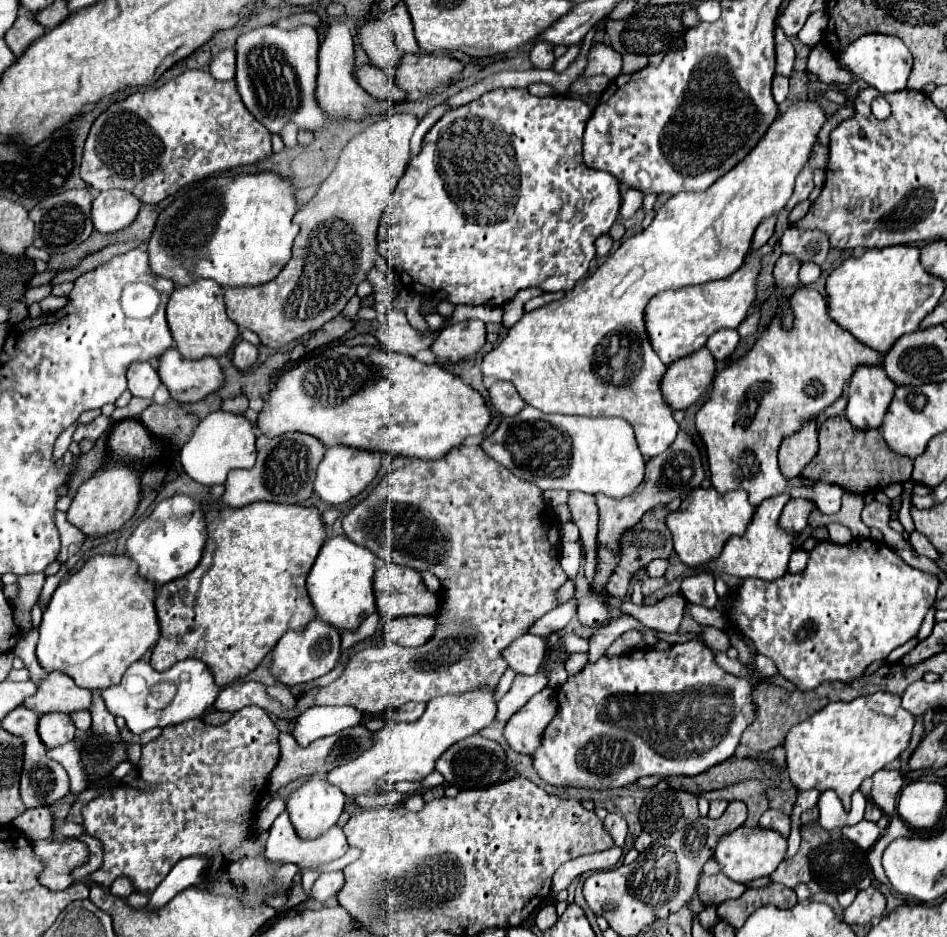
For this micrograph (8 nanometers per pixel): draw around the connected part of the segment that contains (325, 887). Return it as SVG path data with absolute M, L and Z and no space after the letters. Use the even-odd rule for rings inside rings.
M328 871L322 873L312 885L312 897L324 903L328 897L336 895L344 887L344 873L342 871Z

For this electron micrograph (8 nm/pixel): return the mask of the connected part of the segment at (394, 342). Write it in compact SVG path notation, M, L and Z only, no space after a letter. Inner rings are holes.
M394 309L388 315L388 323L378 329L376 337L380 343L396 353L406 353L406 355L416 355L420 349L430 347L430 343L436 339L434 335L422 335L412 325L406 321L406 315L402 309Z

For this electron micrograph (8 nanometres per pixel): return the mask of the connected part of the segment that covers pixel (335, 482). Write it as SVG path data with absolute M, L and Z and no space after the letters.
M344 445L330 447L318 465L318 475L314 481L314 493L326 501L328 505L340 505L350 501L352 497L360 495L376 477L376 471L380 467L382 453L366 453L362 449L346 449Z

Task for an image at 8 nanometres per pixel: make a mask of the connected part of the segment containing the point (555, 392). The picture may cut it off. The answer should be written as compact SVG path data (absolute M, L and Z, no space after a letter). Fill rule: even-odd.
M794 101L786 113L778 115L766 131L766 137L740 161L730 173L722 175L710 189L700 193L678 193L656 213L648 229L626 239L590 277L564 295L564 299L548 303L524 317L508 329L506 337L484 355L482 373L490 379L514 383L520 397L544 413L574 413L588 417L622 417L636 433L638 447L646 459L668 449L678 433L678 425L670 407L662 401L660 379L666 365L652 351L644 329L644 307L662 291L702 285L726 279L740 269L748 251L752 233L766 217L776 215L794 191L796 175L810 161L816 135L826 123L826 111L812 101Z

